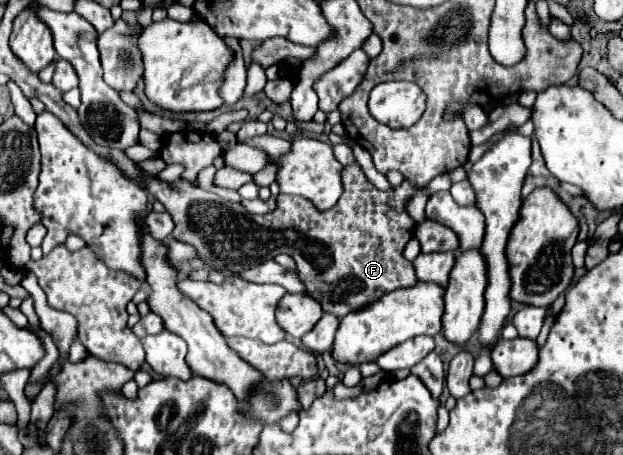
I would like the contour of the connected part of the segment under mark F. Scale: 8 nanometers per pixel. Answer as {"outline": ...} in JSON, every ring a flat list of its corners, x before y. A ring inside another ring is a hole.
{"outline":[[358,162,344,166,340,176,342,176,344,194,334,208,320,212,302,196,278,194,276,208,262,216,248,214,240,204,224,202,214,192,192,186,190,182,184,180,166,184,160,182,158,178,146,178,146,186,150,194,154,194,174,218,176,228,172,236,182,238,184,242,194,242,194,246,198,246,198,256,204,262,210,262,214,270,220,270,224,274,242,272,246,270,246,266,256,266,258,262,272,260,278,252,286,252,296,262,298,276,306,286,306,294,312,296,322,306,324,312,334,314,336,318,344,318,346,314,382,298,386,292,408,288,418,282,412,262,408,262,402,256,402,250,406,242,414,236,414,226,416,226,412,216,406,212,406,204,416,194,418,186,414,186,410,180,404,178,400,186,394,186,390,192,382,192,366,178]]}

